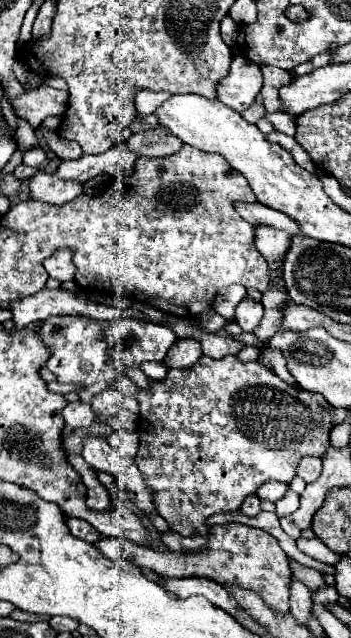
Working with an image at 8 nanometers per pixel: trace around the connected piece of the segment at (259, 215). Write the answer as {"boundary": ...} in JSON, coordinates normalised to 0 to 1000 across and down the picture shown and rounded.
{"boundary":[[[675,318],[675,334],[709,346],[715,353],[761,353],[778,359],[801,359],[818,362],[823,368],[858,368],[858,359],[846,356],[846,346],[835,346],[829,340],[818,340],[801,331],[783,331],[761,321],[744,318]]]}

